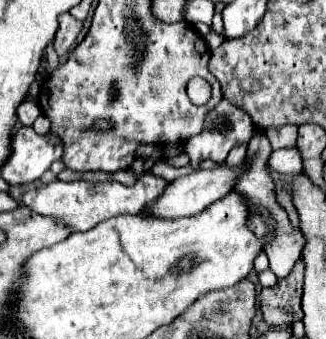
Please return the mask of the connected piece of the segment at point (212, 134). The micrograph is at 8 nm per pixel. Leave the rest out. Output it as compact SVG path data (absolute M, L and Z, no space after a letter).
M222 99L218 103L218 107L214 107L206 119L204 119L204 131L200 135L194 135L192 139L184 141L184 153L190 157L190 163L198 165L202 159L212 159L216 163L224 163L228 151L236 145L236 143L248 143L250 137L254 133L254 123L252 119L238 109L236 105L228 103L226 99Z

